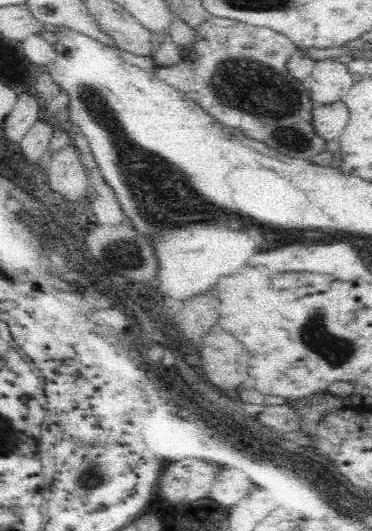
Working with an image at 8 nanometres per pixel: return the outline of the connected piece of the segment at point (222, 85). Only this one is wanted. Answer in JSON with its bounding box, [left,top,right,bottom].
[153,16,326,160]

